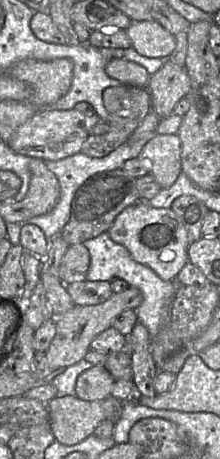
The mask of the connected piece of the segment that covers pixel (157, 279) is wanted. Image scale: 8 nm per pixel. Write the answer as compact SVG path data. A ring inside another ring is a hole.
M108 232L83 242L90 254L90 265L86 279L89 281L111 281L114 278L125 280L130 286L138 288L143 294L142 304L135 310L137 322L146 327L150 338L154 338L169 322L172 302L180 284L163 280L155 271L137 262L128 249L113 241Z

